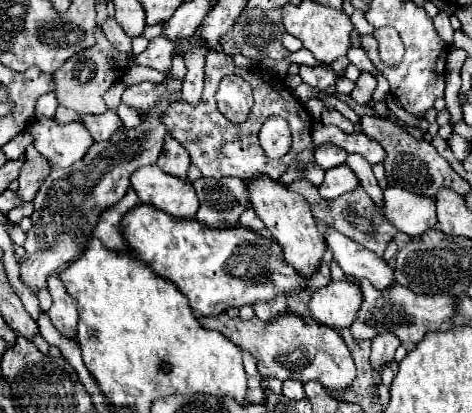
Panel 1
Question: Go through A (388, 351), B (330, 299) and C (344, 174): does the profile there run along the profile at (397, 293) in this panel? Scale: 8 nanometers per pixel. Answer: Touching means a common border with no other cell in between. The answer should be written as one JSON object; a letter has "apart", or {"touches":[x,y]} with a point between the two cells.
{"A":{"touches":[389,332]},"B":{"touches":[360,304]},"C":"apart"}

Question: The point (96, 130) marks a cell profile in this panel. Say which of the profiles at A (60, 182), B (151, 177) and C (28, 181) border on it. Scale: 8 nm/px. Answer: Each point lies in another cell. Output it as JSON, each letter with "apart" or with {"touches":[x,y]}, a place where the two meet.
{"A":{"touches":[110,138]},"B":"apart","C":"apart"}

